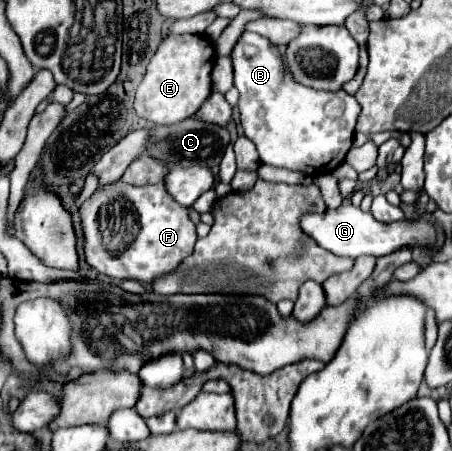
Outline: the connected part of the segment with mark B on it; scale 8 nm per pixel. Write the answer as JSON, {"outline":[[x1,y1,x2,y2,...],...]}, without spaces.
{"outline":[[245,32,231,56,235,88,241,94,239,114,243,134,257,146,261,162,313,176,329,172,345,160,361,112,355,96,345,90,327,92,295,82,279,48,259,34]]}

